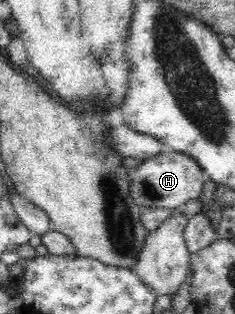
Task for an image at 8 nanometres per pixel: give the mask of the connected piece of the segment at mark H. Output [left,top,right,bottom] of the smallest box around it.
[126,148,205,211]

